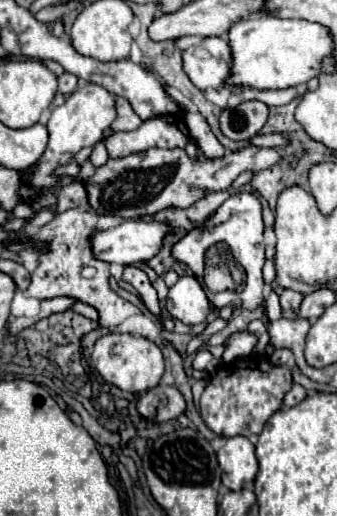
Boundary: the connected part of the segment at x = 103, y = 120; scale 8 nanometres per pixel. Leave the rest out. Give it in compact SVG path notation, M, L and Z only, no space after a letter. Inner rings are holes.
M87 83L85 87L77 89L63 105L55 107L51 113L51 119L47 121L47 129L49 129L49 145L45 149L45 153L41 155L41 159L37 161L37 167L31 175L29 185L31 187L39 187L39 189L51 189L57 185L59 177L53 175L53 169L57 165L67 165L73 161L73 155L87 145L95 145L101 137L103 131L115 121L117 113L115 113L115 95L111 91L105 91L101 85L97 83Z

